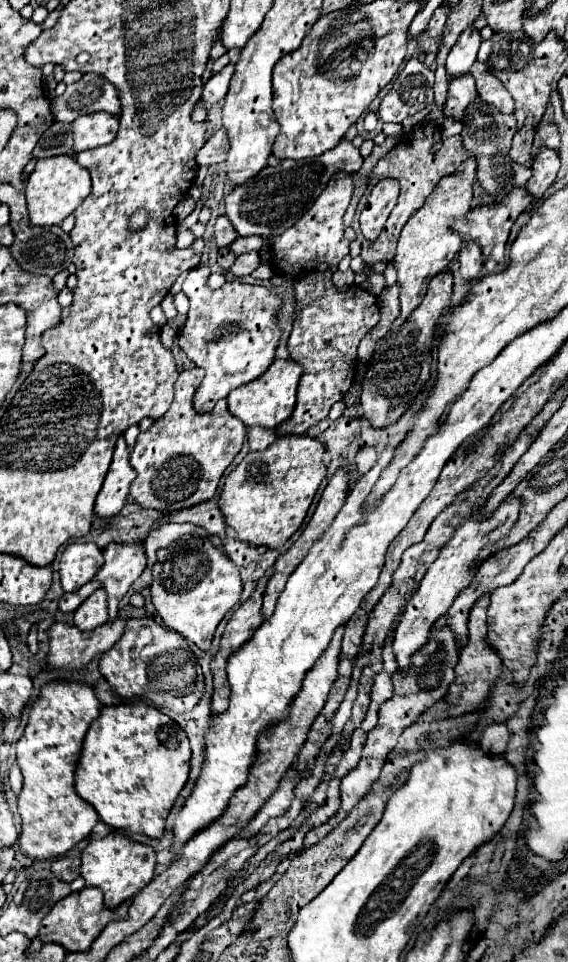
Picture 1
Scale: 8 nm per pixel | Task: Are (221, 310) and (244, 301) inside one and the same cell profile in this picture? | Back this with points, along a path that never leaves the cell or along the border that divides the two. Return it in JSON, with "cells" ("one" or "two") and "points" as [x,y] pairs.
{"cells":"one","points":[[245,312]]}

